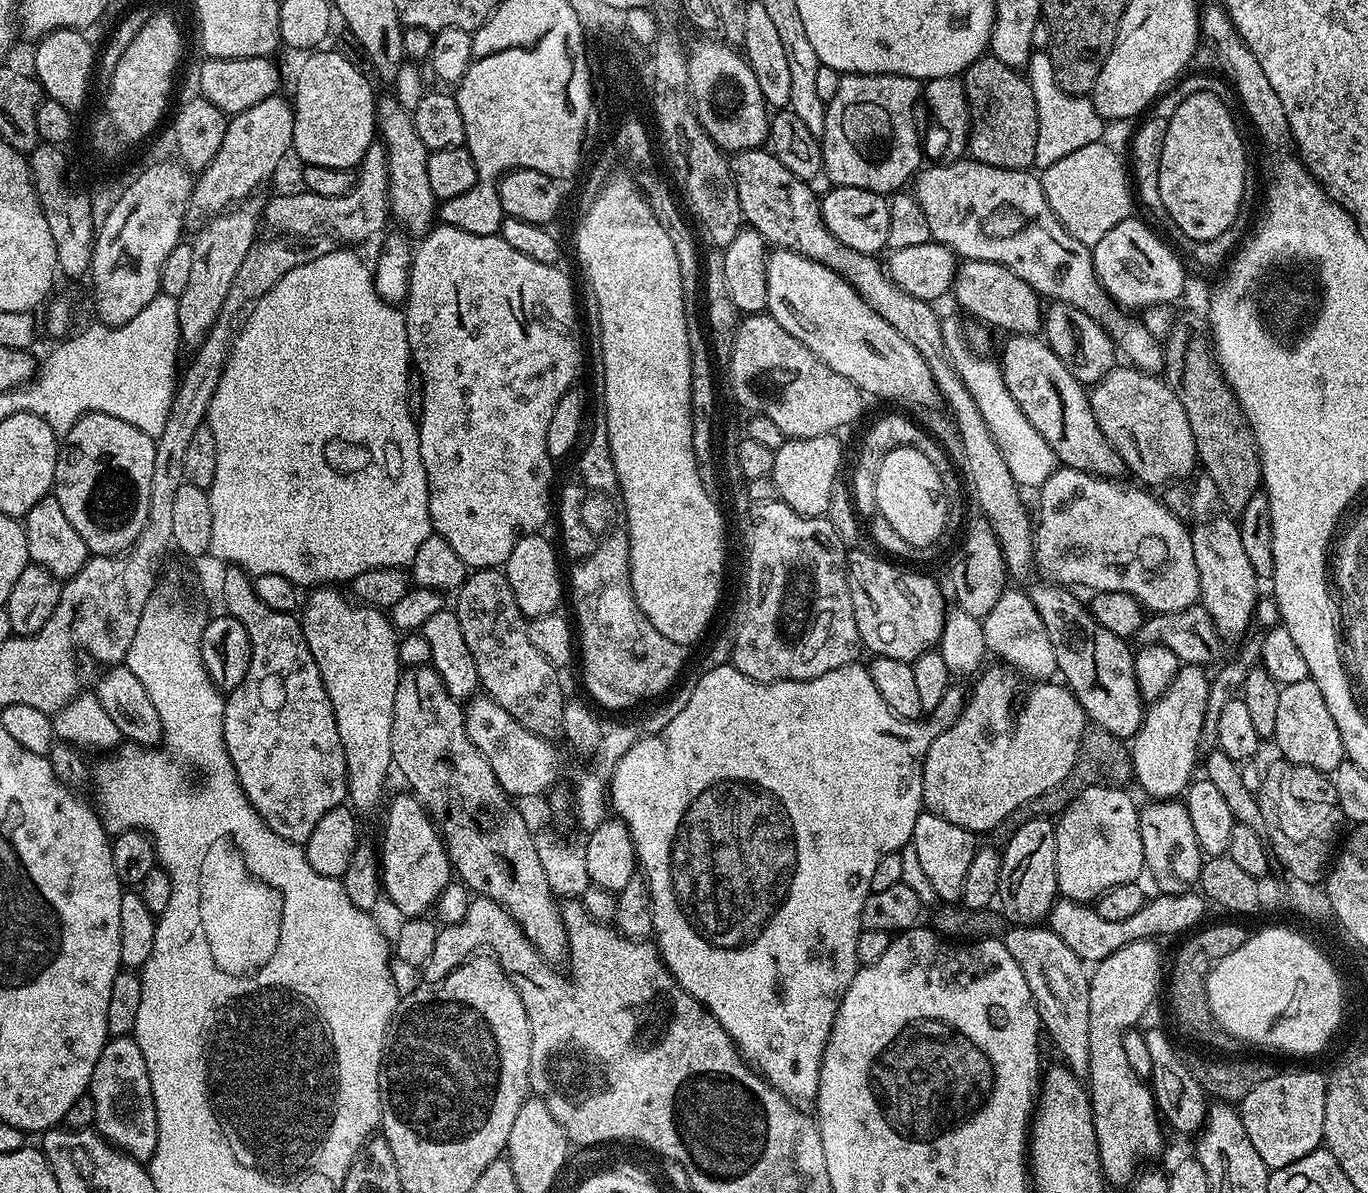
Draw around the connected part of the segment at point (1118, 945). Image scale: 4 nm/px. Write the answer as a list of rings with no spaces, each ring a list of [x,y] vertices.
[[[1194,890],[1182,893],[1159,893],[1156,896],[1154,900],[1149,899],[1142,910],[1138,910],[1133,917],[1119,922],[1107,921],[1096,912],[1095,907],[1083,901],[1061,897],[1048,912],[1046,924],[1066,942],[1066,946],[1069,946],[1074,954],[1078,954],[1080,960],[1088,964],[1097,964],[1132,941],[1154,940],[1157,939],[1156,936],[1174,936],[1184,931],[1184,933],[1191,931],[1202,922],[1200,920],[1208,907],[1203,895]]]

